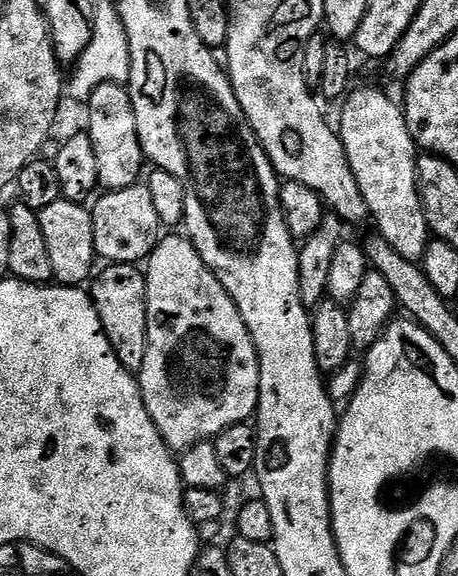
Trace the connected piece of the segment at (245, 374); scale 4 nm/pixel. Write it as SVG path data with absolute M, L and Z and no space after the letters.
M166 234L143 267L147 289L147 357L143 357L139 372L143 405L174 453L212 441L231 425L249 423L256 416L259 401L257 350L241 310L188 238L178 235Z

